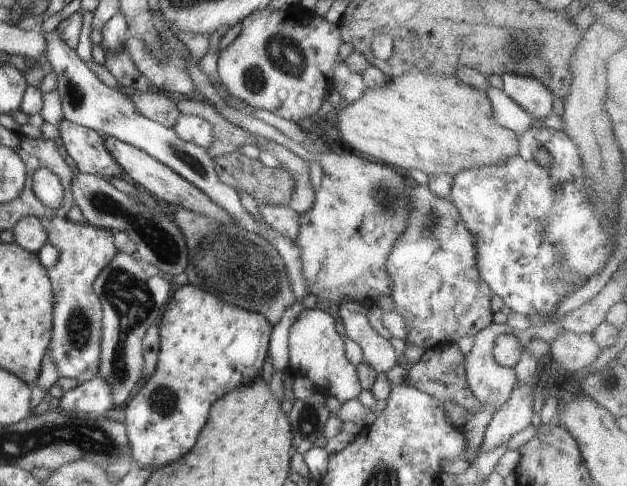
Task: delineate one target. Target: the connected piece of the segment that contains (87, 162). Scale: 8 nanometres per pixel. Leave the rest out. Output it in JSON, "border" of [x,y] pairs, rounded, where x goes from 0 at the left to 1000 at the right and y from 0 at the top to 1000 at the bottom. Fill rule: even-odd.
{"border":[[[104,243],[89,257],[100,294],[99,309],[116,344],[171,370],[199,366],[195,344],[182,331],[158,274]]]}

